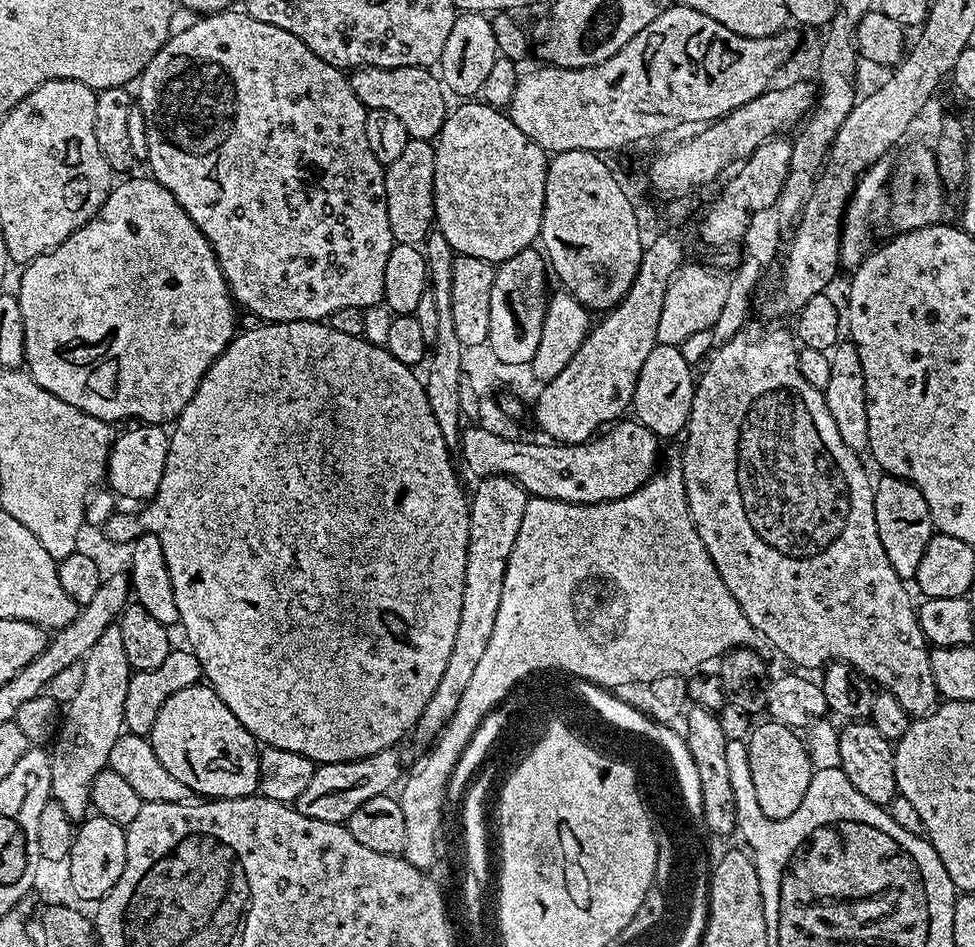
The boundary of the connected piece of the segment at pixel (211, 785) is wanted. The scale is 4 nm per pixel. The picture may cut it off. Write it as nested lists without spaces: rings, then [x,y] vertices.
[[[207,683],[186,686],[186,690],[178,690],[178,694],[170,694],[158,710],[158,718],[154,718],[154,726],[150,733],[154,746],[154,754],[178,782],[184,783],[193,794],[200,798],[229,800],[239,796],[251,796],[260,786],[260,748],[255,736],[230,714],[230,706],[218,698],[218,694]]]

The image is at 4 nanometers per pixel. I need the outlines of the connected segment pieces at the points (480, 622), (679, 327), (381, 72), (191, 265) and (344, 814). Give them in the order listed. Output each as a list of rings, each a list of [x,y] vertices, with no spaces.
[[[485,476],[475,481],[476,489],[471,489],[468,513],[470,514],[470,538],[466,546],[466,578],[462,586],[462,614],[458,617],[458,634],[454,634],[454,647],[450,649],[450,659],[438,690],[430,694],[430,702],[422,710],[416,728],[429,742],[435,741],[440,732],[454,718],[462,694],[474,674],[478,661],[490,643],[494,621],[498,619],[498,605],[502,598],[502,582],[506,582],[506,566],[510,550],[514,550],[514,538],[522,527],[522,514],[526,514],[529,495],[523,486],[511,476]]]
[[[685,263],[676,271],[676,277],[666,290],[666,302],[662,302],[662,315],[658,322],[657,344],[675,344],[679,346],[690,338],[690,334],[698,334],[698,330],[712,329],[718,322],[718,314],[722,314],[722,306],[730,295],[729,277],[715,272],[712,268],[703,268],[700,264]]]
[[[418,66],[358,68],[351,73],[350,79],[352,89],[365,108],[390,110],[390,114],[396,115],[402,121],[402,126],[406,126],[411,139],[435,141],[440,135],[444,119],[450,111],[450,104],[444,101],[446,89],[435,71]]]
[[[147,175],[124,178],[109,192],[106,202],[66,242],[62,242],[54,250],[34,258],[30,263],[23,265],[20,276],[20,289],[18,295],[22,306],[22,326],[26,330],[26,346],[24,347],[24,362],[26,370],[42,386],[42,390],[50,390],[54,398],[62,398],[62,402],[70,402],[70,406],[78,406],[86,414],[90,414],[99,420],[117,422],[116,420],[128,420],[124,422],[143,422],[145,424],[167,425],[175,421],[182,409],[188,405],[190,398],[194,398],[194,390],[202,382],[206,370],[226,350],[226,346],[237,335],[236,312],[231,292],[228,291],[228,283],[220,269],[218,258],[212,249],[212,243],[194,226],[194,222],[178,206],[174,194],[166,190],[158,181]]]
[[[388,749],[349,763],[319,765],[306,790],[298,794],[294,807],[307,817],[316,818],[318,821],[331,824],[347,823],[350,814],[358,810],[363,802],[387,795],[392,790],[391,787],[401,781],[402,758],[398,753],[397,749]]]

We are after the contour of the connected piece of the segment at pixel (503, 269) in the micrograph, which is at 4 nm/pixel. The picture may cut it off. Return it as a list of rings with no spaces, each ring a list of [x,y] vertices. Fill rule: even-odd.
[[[535,247],[514,254],[496,269],[494,290],[490,292],[490,334],[488,344],[506,364],[531,365],[534,350],[542,338],[542,324],[548,309],[550,268],[543,251]]]

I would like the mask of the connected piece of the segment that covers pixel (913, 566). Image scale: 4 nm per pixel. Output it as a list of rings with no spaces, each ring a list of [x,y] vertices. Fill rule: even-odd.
[[[881,475],[874,484],[874,518],[878,522],[878,538],[882,538],[882,550],[886,550],[886,558],[890,558],[890,566],[894,566],[894,574],[898,574],[906,582],[915,581],[918,574],[918,562],[922,562],[922,553],[930,538],[934,535],[930,506],[926,506],[926,498],[909,480],[897,476]]]

